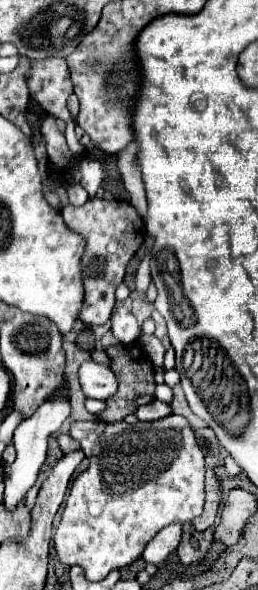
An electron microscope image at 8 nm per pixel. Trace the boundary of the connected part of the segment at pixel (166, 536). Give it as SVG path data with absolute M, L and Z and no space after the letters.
M171 523L165 529L161 529L157 533L157 537L143 551L143 559L147 563L163 567L167 563L169 555L177 551L179 541L181 541L181 531L183 531L183 523Z

